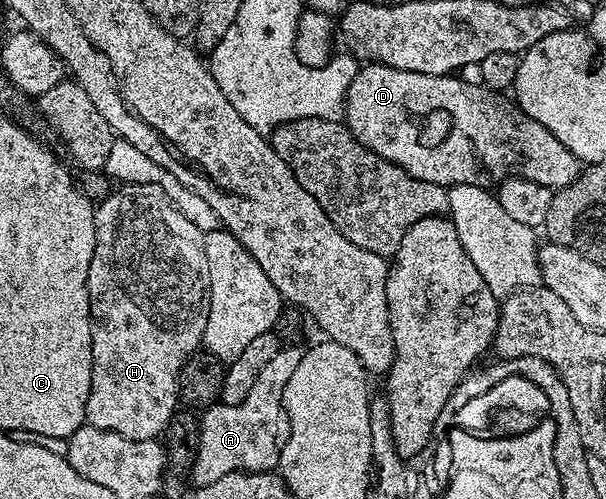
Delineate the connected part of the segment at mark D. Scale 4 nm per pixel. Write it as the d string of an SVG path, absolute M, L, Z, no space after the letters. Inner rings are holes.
M378 62L364 63L360 67L359 73L353 78L353 82L347 91L347 103L345 105L347 129L351 131L353 138L357 138L357 142L361 142L366 148L373 150L373 154L381 154L381 158L401 166L401 170L405 170L413 178L421 178L421 182L433 182L444 186L468 184L469 186L481 186L482 188L490 189L492 186L500 184L502 180L519 175L521 178L529 178L529 182L541 182L541 186L558 190L569 186L576 180L581 171L580 160L564 144L557 142L557 138L553 138L553 134L549 134L549 130L545 130L545 126L541 126L541 122L529 118L529 114L525 114L519 109L514 99L508 98L504 93L485 88L479 82L470 84L469 81L462 80L461 77L462 75L459 74L438 76L437 74L421 74L420 72L410 72L409 70L397 70L396 68L390 68L388 64Z

